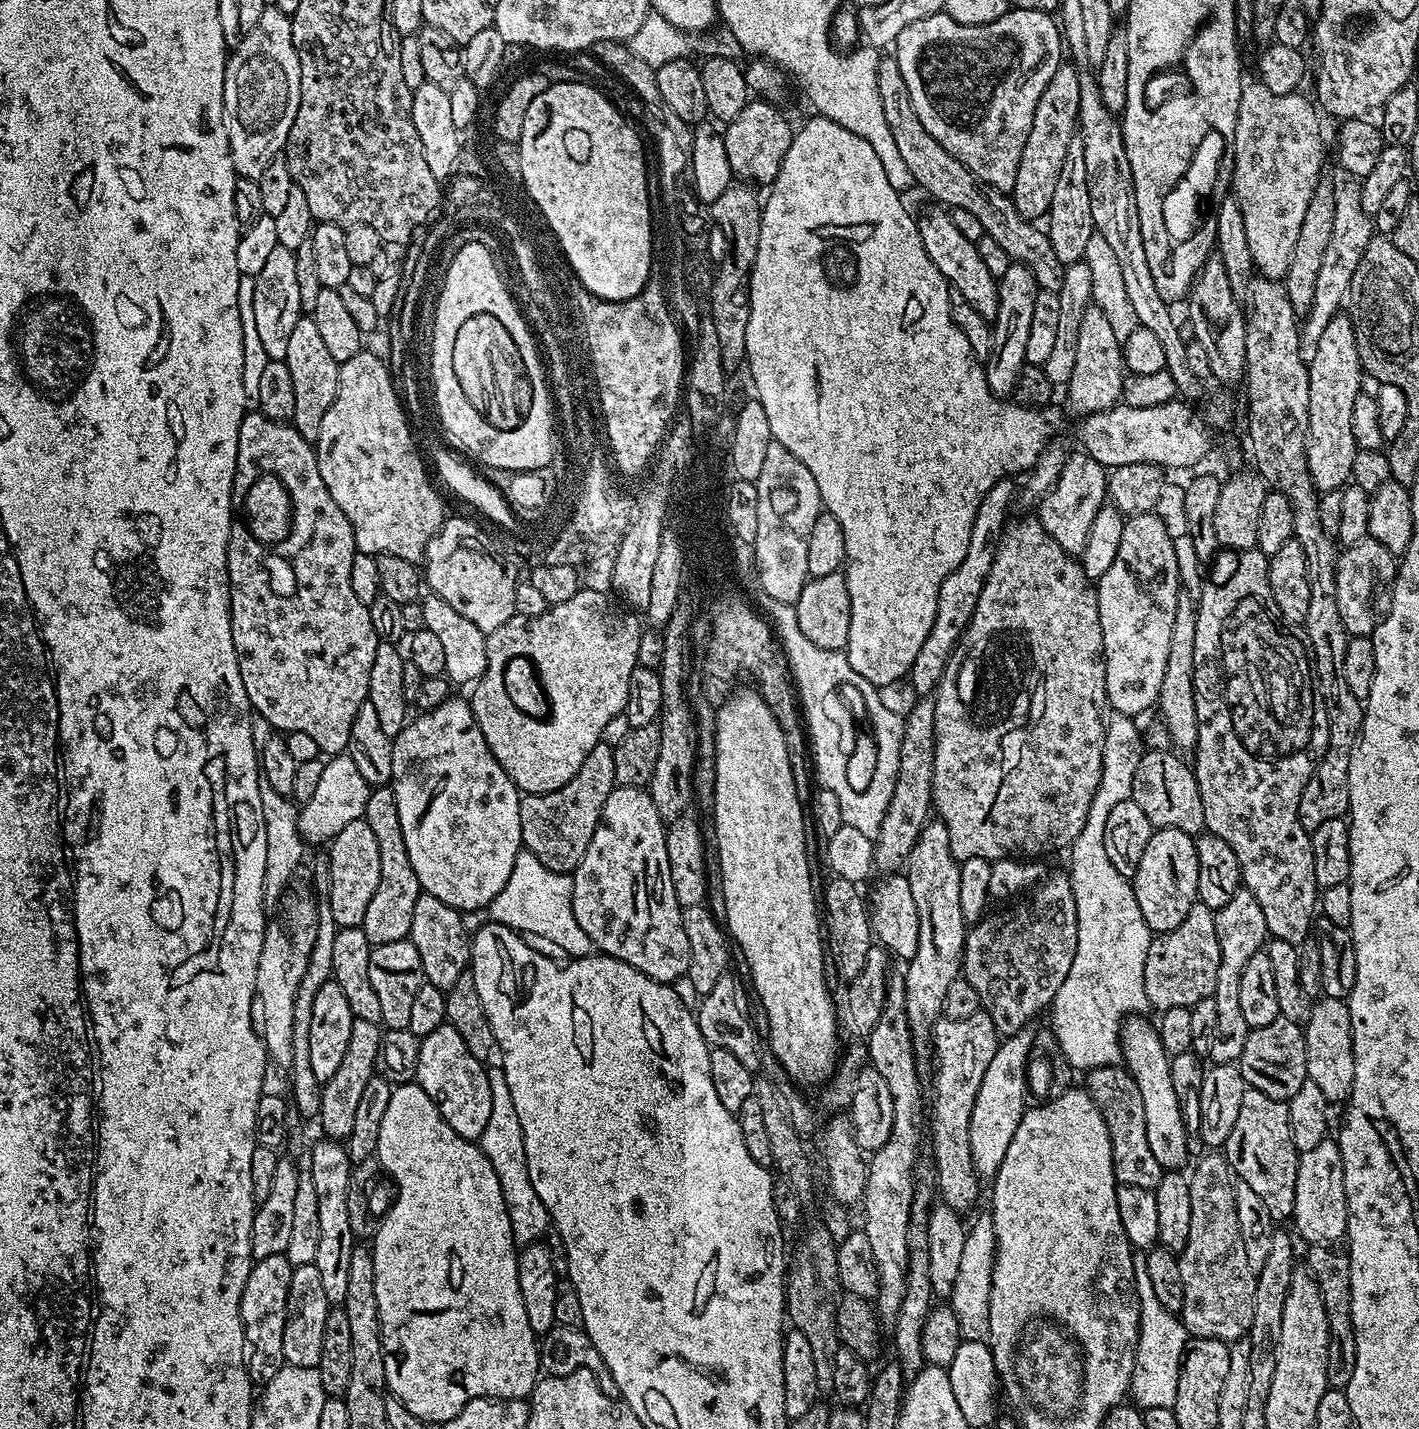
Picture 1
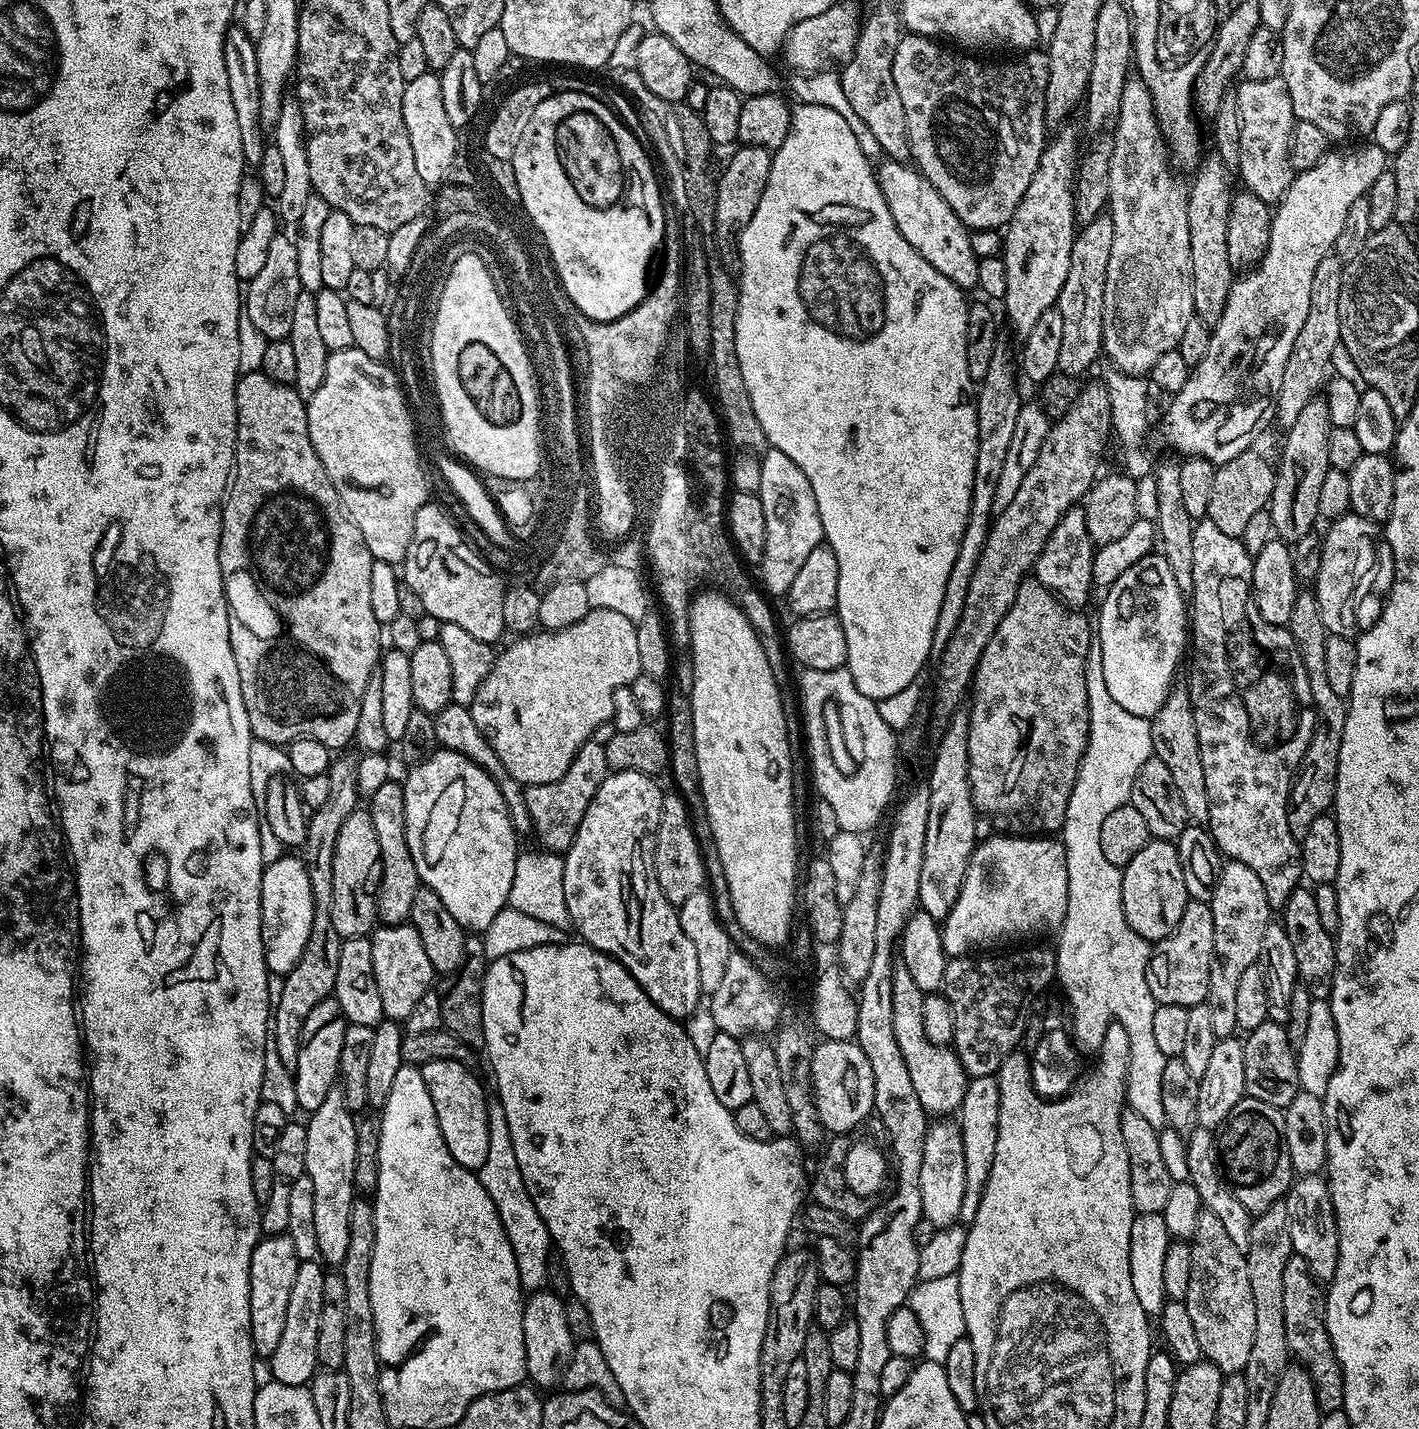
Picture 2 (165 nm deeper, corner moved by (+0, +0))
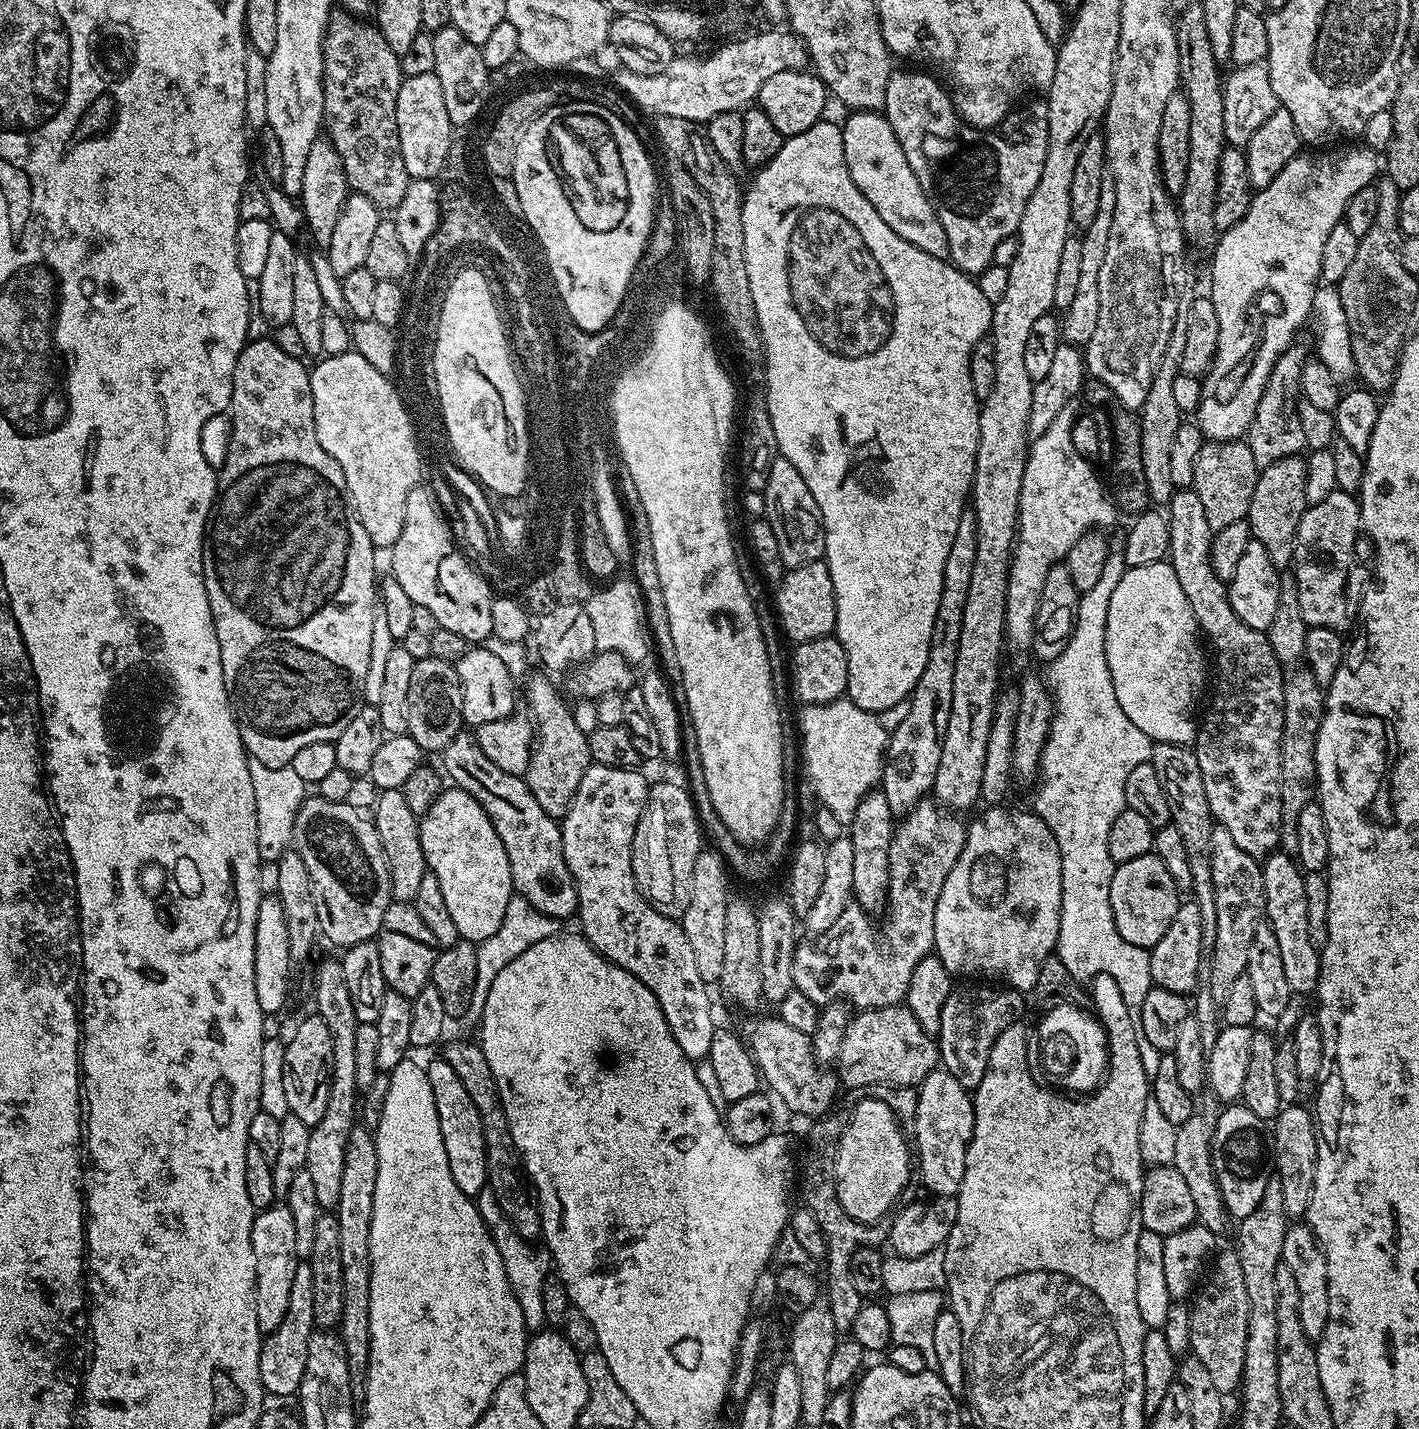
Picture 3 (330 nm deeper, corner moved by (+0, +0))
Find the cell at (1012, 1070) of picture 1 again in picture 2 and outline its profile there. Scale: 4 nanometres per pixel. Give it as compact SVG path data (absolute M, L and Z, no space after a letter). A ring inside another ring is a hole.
M974 1076L969 1079L958 1113L962 1154L966 1154L966 1194L962 1194L962 1210L959 1218L961 1225L967 1226L974 1222L978 1214L978 1202L982 1202L990 1166L994 1166L994 1146L998 1146L999 1105L1000 1091L995 1076Z

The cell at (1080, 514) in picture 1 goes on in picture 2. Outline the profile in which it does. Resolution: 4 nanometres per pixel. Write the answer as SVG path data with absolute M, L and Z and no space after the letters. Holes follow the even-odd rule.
M1072 507L1066 514L1062 514L1058 526L1054 526L1050 538L1046 538L1046 546L1036 559L1034 578L1042 586L1050 589L1068 608L1083 609L1088 595L1094 592L1091 571L1095 554L1096 548L1086 530L1086 514L1083 507Z

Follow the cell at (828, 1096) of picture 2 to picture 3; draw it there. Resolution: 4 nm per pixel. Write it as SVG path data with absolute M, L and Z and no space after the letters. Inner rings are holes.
M775 1015L764 1016L749 1026L746 1043L760 1070L763 1083L769 1084L767 1087L775 1093L778 1100L780 1095L781 1102L790 1111L801 1112L807 1118L819 1118L833 1111L838 1076L835 1071L827 1072L830 1071L827 1067L817 1063L809 1033L794 1030L794 1026L786 1026L786 1022Z

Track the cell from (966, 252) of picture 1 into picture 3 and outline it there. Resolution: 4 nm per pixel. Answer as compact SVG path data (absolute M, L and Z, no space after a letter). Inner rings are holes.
M853 111L848 117L842 124L842 142L854 186L862 190L866 202L878 210L882 222L886 222L898 238L906 238L906 242L918 246L918 250L926 250L926 254L947 257L946 230L942 230L942 222L938 222L932 199L924 193L918 178L914 178L914 170L910 170L910 162L906 162L906 154L902 154L902 146L888 119L879 111Z

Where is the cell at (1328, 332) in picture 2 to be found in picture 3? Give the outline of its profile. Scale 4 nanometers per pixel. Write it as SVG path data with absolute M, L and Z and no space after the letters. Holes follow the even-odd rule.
M1292 343L1278 358L1278 362L1266 382L1266 390L1262 390L1258 410L1248 427L1246 442L1250 446L1250 454L1254 454L1254 462L1258 466L1273 464L1282 458L1299 456L1305 451L1307 440L1302 430L1298 401L1301 399L1302 366L1310 359L1310 348L1309 345L1307 348L1306 345L1300 343Z

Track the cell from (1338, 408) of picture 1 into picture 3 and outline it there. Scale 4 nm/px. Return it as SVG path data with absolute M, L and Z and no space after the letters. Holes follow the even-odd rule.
M1299 455L1263 465L1258 482L1254 486L1254 498L1250 498L1250 510L1246 519L1252 530L1252 539L1266 546L1270 554L1270 562L1274 562L1278 570L1287 569L1291 565L1298 522L1302 522L1302 514L1309 506L1306 498L1304 462L1305 457Z

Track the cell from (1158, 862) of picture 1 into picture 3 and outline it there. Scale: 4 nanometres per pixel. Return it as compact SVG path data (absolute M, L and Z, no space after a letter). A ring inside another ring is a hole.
M1154 854L1130 858L1130 862L1116 865L1110 882L1110 910L1114 910L1114 926L1122 938L1134 946L1151 949L1170 930L1170 922L1182 903L1182 893L1177 888L1170 870Z

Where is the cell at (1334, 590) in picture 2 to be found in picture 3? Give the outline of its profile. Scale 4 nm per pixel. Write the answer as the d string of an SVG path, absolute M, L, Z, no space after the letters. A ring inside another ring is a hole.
M1332 492L1322 502L1309 504L1298 522L1291 567L1298 586L1302 618L1309 628L1329 628L1344 634L1354 624L1354 604L1348 601L1348 579L1356 560L1356 539L1362 536L1360 502L1351 492Z

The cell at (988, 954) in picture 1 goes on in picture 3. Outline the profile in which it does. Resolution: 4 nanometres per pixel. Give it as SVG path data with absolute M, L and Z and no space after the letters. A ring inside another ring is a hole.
M984 986L988 988L953 987L952 993L946 998L946 1006L942 1006L942 1026L938 1033L940 1050L939 1063L943 1071L954 1074L958 1082L969 1090L975 1090L982 1082L982 1074L986 1074L986 1062L990 1062L990 1050L994 1050L994 1042L998 1042L998 1034L1010 1025L1021 1021L1025 997L1023 993L1007 986Z

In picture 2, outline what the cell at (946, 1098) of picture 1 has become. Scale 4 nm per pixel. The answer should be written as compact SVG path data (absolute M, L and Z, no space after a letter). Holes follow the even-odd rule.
M907 978L897 979L894 986L894 1038L898 1038L898 1050L902 1050L902 1058L906 1058L906 1070L910 1070L910 1082L914 1090L918 1090L918 1102L922 1102L925 1112L932 1118L948 1118L959 1113L960 1103L966 1094L966 1086L970 1079L968 1071L962 1066L958 1054L948 1046L930 1042L930 1038L924 1036L922 1026L922 1002L925 993L914 986L914 982Z

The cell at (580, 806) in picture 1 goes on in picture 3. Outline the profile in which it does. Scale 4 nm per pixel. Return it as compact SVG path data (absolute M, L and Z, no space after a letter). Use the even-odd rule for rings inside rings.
M532 676L528 680L526 712L534 721L534 739L530 762L523 777L538 806L542 806L546 814L562 818L568 813L570 802L578 790L578 782L582 782L582 774L586 774L592 763L592 755L588 749L588 736L578 730L569 701L564 701L559 690L547 680L549 677L544 676Z

